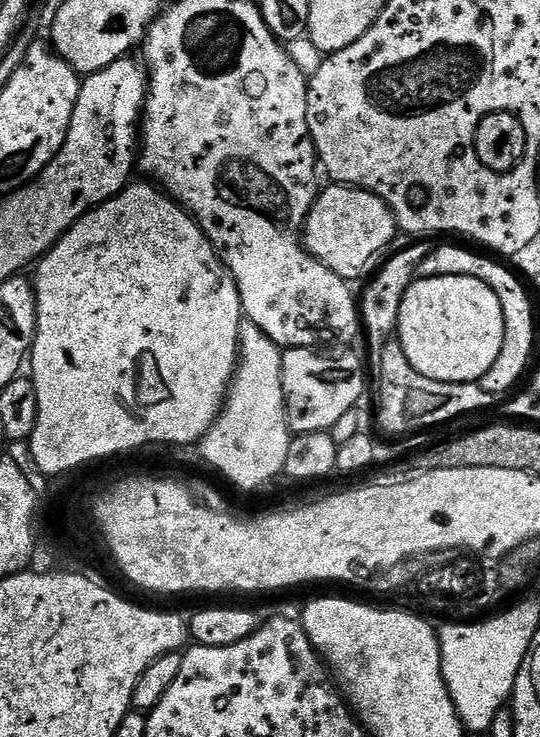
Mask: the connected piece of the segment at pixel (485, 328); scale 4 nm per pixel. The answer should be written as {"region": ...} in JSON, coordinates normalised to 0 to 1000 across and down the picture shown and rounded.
{"region":[[[770,377],[743,407],[731,455],[774,507],[811,518],[878,521],[915,497],[930,475],[930,414],[915,393],[885,377]]]}

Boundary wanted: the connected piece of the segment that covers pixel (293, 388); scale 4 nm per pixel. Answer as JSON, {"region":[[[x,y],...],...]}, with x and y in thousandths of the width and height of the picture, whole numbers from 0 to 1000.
{"region":[[[537,472],[522,482],[522,529],[526,531],[526,550],[530,551],[530,562],[533,563],[533,579],[543,588],[557,586],[604,586],[622,577],[626,567],[633,567],[633,562],[654,558],[669,547],[667,536],[674,532],[674,499],[667,495],[667,488],[659,483],[630,483],[624,488],[606,488],[606,482],[594,480],[591,476],[576,472]]]}

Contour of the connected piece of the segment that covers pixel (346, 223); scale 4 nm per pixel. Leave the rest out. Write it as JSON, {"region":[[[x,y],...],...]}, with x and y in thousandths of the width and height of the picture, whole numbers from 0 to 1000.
{"region":[[[607,252],[587,265],[563,299],[559,330],[572,345],[596,355],[619,372],[652,383],[674,369],[674,362],[737,320],[733,299],[707,269],[670,255]]]}

